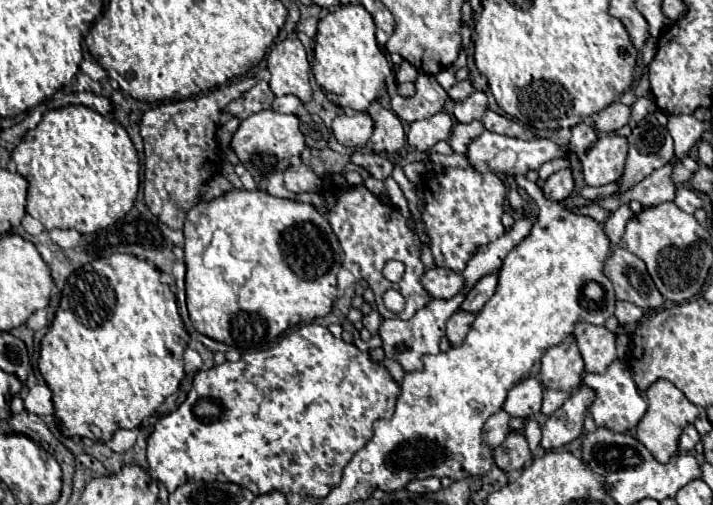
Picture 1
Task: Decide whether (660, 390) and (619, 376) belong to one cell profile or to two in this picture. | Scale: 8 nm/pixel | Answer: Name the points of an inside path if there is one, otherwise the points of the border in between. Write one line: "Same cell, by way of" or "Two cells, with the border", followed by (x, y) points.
Two cells, with the border (634, 431), (643, 415), (647, 412), (648, 403), (644, 394)

